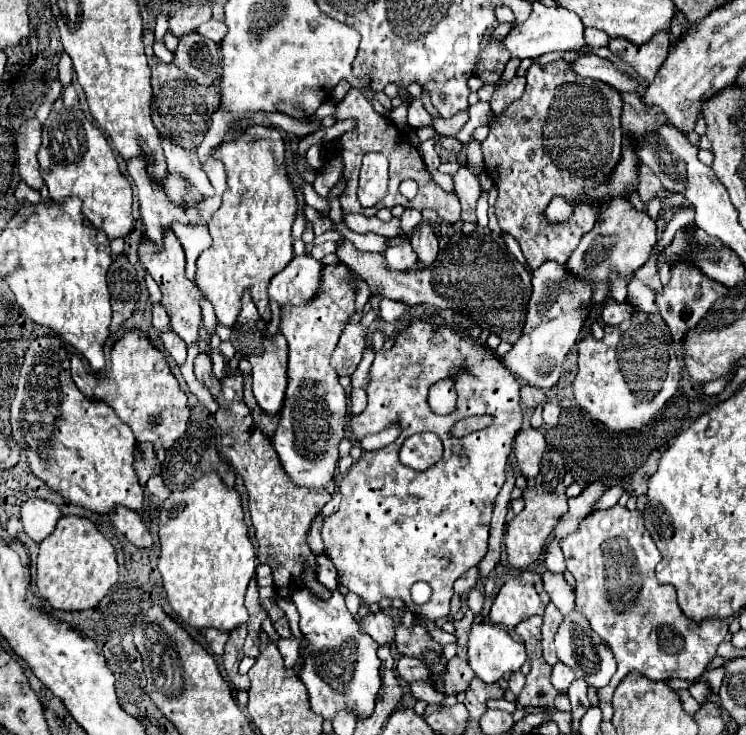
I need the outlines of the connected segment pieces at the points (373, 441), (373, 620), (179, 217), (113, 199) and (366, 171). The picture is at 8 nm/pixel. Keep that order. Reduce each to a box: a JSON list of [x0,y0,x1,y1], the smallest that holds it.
[[360,426,400,452],[358,612,396,650],[128,158,188,246],[38,108,132,240],[358,154,388,206]]

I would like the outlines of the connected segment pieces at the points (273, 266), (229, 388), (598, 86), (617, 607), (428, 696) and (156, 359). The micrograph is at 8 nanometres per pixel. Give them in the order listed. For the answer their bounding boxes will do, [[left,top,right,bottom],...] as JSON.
[[196,124,296,326],[216,374,330,598],[482,60,624,270],[560,504,728,690],[410,681,445,704],[72,332,188,452]]

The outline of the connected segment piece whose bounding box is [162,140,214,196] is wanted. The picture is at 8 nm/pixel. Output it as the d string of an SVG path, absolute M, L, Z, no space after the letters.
M162 140L162 148L164 148L164 156L168 162L170 174L182 176L184 182L188 186L196 188L200 194L214 196L214 188L212 188L208 176L202 172L194 150L184 150L184 148L172 144L170 140Z

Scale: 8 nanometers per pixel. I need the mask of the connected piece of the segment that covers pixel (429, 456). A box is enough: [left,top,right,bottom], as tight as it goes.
[400,434,442,470]

